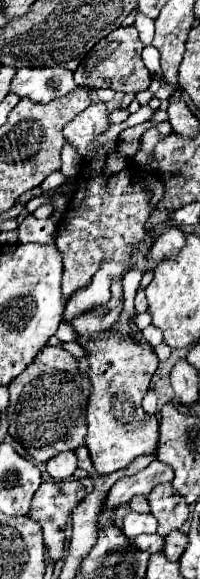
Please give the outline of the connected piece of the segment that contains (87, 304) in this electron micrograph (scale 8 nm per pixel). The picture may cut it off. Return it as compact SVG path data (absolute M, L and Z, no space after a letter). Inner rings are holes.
M102 262L100 270L94 274L92 284L86 286L84 290L78 290L70 302L66 304L64 310L64 322L70 322L78 314L84 314L96 306L102 306L110 300L110 282L112 278L120 276L126 272L126 264L116 264L116 262Z

